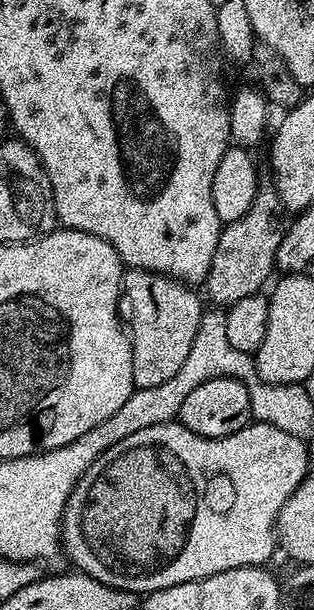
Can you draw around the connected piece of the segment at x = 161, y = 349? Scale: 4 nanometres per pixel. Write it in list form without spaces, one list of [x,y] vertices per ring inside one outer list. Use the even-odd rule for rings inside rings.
[[[156,272],[156,278],[160,278],[156,284],[156,294],[160,296],[162,304],[166,306],[170,300],[174,304],[176,316],[170,316],[170,334],[164,334],[164,342],[138,342],[130,344],[132,350],[132,378],[135,389],[155,388],[162,383],[168,382],[180,370],[184,358],[188,358],[188,350],[192,350],[192,338],[196,338],[196,330],[202,321],[204,304],[198,301],[198,296],[193,287],[187,286],[180,280],[174,280],[170,276],[161,276]],[[176,318],[176,320],[174,320]]]

